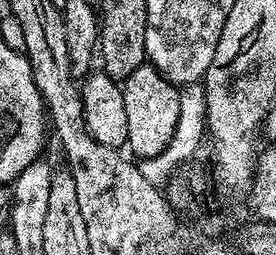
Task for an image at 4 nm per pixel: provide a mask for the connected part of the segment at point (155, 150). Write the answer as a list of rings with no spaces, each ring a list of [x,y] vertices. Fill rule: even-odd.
[[[150,62],[137,66],[137,70],[122,81],[121,87],[125,98],[125,119],[129,125],[126,147],[131,148],[130,155],[142,161],[161,154],[177,128],[180,89],[170,84]]]

